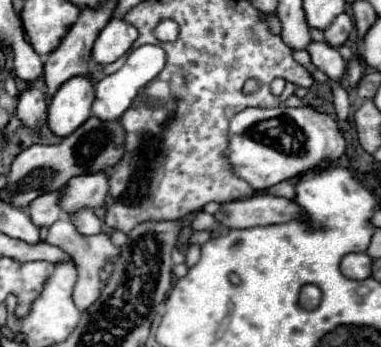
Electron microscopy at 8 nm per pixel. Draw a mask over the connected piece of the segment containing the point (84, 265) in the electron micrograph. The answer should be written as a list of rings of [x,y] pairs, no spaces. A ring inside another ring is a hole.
[[[58,219],[58,221],[48,229],[46,241],[48,241],[50,245],[56,245],[56,247],[60,247],[60,249],[64,249],[66,253],[72,255],[72,259],[74,259],[74,263],[76,263],[76,269],[78,269],[78,281],[76,281],[76,287],[74,287],[74,303],[76,303],[76,307],[78,307],[80,311],[88,309],[88,307],[100,297],[100,291],[102,291],[102,289],[100,289],[102,283],[100,283],[100,279],[98,279],[100,269],[106,265],[108,259],[116,257],[120,249],[110,241],[110,235],[108,235],[108,233],[102,231],[102,233],[84,237],[84,235],[80,235],[80,233],[76,231],[76,227],[72,225],[72,221],[68,221],[68,219]]]

